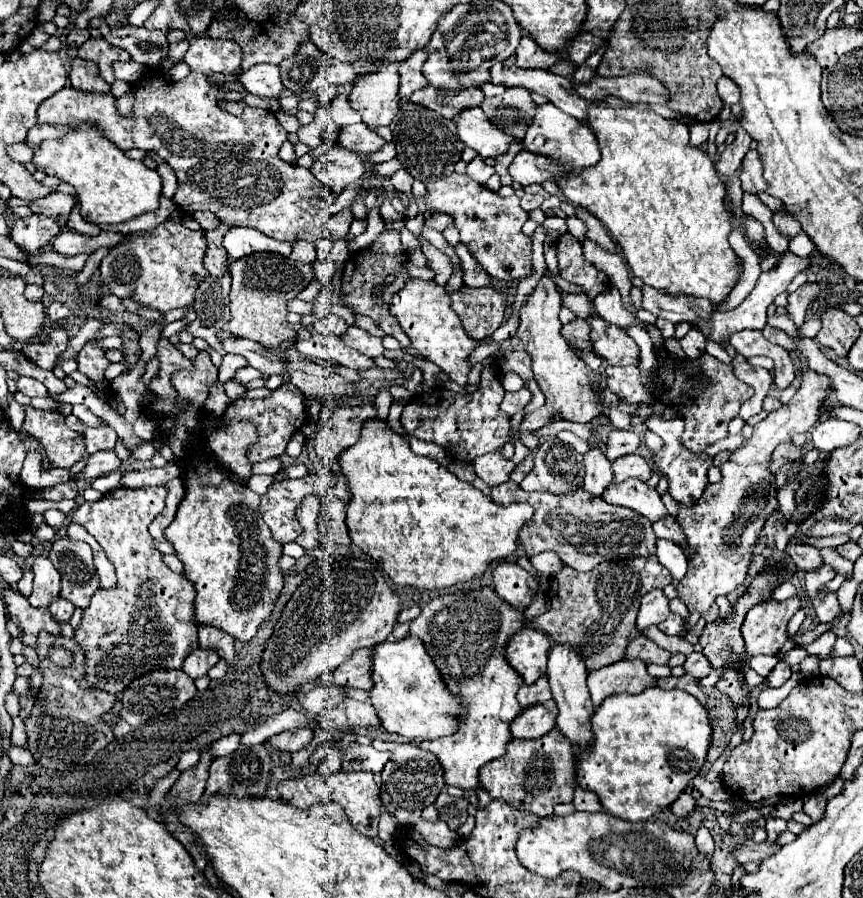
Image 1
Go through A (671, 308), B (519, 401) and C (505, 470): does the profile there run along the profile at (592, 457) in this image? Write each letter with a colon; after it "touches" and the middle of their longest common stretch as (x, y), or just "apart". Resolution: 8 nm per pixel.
A: apart
B: apart
C: apart

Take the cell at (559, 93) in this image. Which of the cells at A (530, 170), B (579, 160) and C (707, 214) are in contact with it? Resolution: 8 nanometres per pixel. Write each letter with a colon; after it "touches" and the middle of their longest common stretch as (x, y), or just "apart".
A: apart
B: touches (566, 112)
C: touches (585, 112)

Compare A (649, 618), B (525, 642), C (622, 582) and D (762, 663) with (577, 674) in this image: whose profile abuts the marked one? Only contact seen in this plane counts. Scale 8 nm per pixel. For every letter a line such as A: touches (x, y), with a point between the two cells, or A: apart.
A: apart
B: touches (547, 658)
C: touches (575, 651)
D: apart

